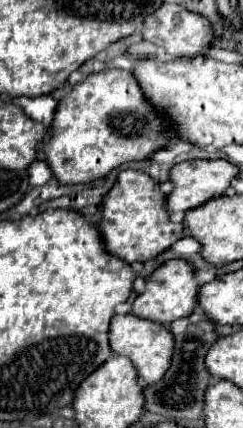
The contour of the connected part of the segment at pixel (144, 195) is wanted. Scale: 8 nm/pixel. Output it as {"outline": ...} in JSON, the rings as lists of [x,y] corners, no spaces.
{"outline":[[[138,170],[120,172],[118,182],[104,196],[102,212],[104,218],[98,222],[98,228],[104,236],[108,252],[130,264],[154,260],[174,242],[184,238],[186,232],[184,224],[174,224],[170,220],[170,212],[166,210],[166,194],[160,190],[160,184],[152,180],[146,172]]]}

